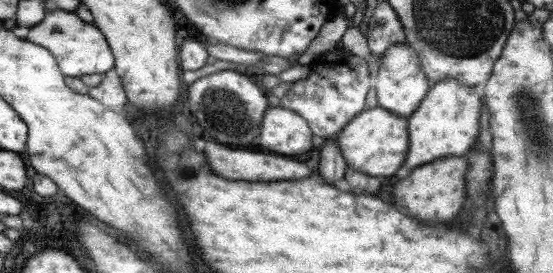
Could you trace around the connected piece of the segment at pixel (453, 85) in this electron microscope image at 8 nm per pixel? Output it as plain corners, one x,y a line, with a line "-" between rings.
446,78
432,84
428,96
422,101
410,117
409,122
409,156
406,157
403,174
408,174
419,166
430,164
446,156
466,156
481,136
482,110
484,98
478,94
476,86
462,86
454,78

